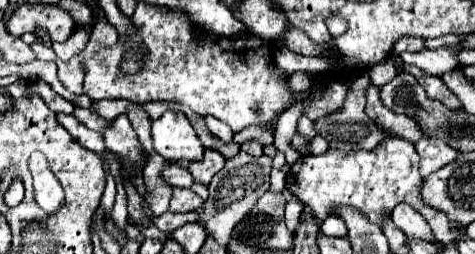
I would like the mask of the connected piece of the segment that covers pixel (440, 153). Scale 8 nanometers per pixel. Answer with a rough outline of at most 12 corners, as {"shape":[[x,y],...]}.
{"shape":[[432,137],[416,143],[420,175],[426,177],[458,155],[448,143]]}

